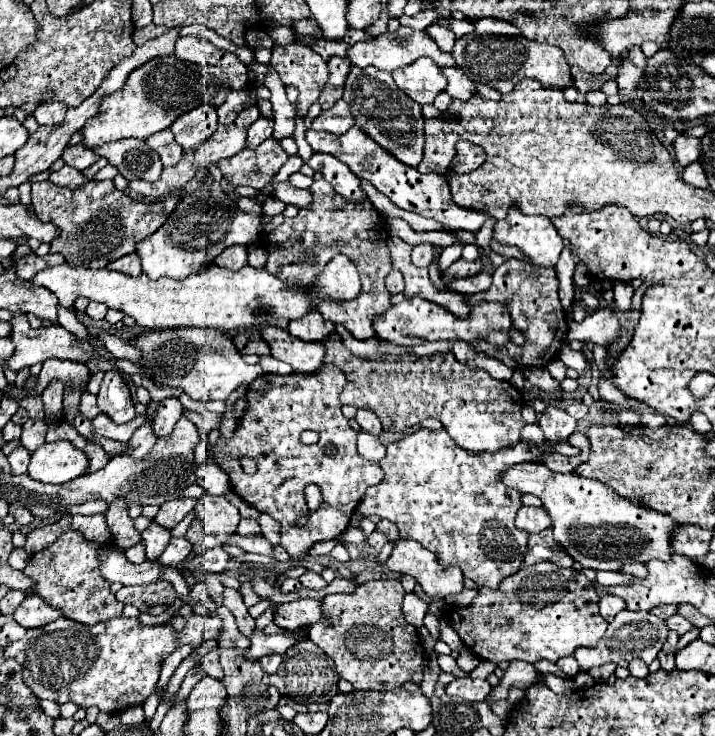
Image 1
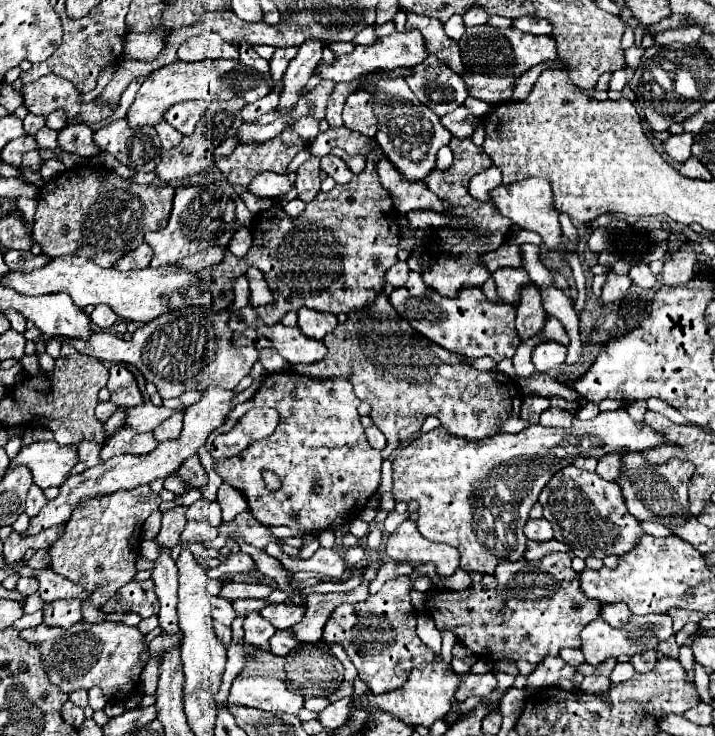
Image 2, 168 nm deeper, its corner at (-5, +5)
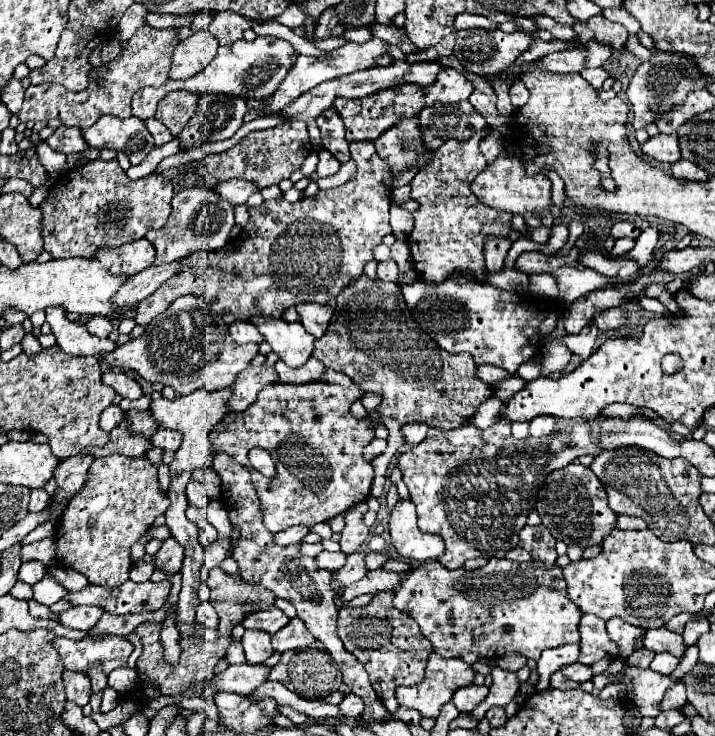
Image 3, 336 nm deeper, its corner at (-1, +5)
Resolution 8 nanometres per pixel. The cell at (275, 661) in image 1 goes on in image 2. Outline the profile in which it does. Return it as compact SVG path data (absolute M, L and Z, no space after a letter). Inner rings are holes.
M283 630L283 632L275 632L275 636L271 638L271 652L277 656L285 656L289 654L289 650L293 650L299 644L299 640L293 636L291 630Z

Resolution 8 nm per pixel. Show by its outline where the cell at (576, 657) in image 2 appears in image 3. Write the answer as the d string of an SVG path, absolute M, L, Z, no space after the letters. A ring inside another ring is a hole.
M571 644L571 646L559 646L559 648L551 648L545 650L537 662L537 672L539 672L539 680L535 684L535 689L539 692L550 687L550 677L557 672L561 666L567 664L575 664L579 656L579 646Z

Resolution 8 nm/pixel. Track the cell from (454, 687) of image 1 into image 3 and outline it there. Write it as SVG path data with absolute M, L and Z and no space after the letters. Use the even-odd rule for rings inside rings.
M477 684L463 686L453 694L453 704L461 712L471 712L487 696L487 692L489 692L489 688L485 684L481 684L481 686L477 686Z

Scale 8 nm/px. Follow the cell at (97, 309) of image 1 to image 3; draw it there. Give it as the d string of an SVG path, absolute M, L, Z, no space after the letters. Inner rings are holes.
M99 314L91 316L91 320L89 320L85 326L87 326L87 330L89 330L91 334L95 334L95 336L99 336L99 338L107 338L107 336L111 334L111 330L113 330L111 320L105 318L105 316L99 316Z

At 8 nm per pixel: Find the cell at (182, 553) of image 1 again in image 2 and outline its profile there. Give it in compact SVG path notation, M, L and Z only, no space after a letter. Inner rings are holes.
M191 520L187 522L183 534L181 534L181 540L187 540L187 542L205 542L209 540L209 522L207 520Z

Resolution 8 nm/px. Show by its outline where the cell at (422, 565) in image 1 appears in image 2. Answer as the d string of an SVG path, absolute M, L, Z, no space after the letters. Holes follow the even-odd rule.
M405 520L387 540L387 556L395 562L407 562L419 566L433 562L443 576L451 576L459 566L457 548L445 542L431 542L423 538L413 520Z

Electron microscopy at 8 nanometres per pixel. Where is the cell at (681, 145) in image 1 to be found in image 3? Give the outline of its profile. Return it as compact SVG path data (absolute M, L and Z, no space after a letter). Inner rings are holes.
M659 134L655 138L649 138L643 146L641 146L643 154L647 154L649 158L655 158L659 162L677 162L681 160L681 150L679 150L679 138L677 134Z

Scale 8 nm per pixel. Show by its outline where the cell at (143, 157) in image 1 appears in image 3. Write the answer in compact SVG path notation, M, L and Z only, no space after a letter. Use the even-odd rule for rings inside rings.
M103 116L97 124L83 130L83 138L91 148L113 148L125 152L133 166L141 164L153 148L153 136L147 132L145 122L135 116L123 120Z

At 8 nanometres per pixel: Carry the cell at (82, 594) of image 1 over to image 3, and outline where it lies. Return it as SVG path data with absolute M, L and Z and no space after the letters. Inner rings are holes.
M111 454L95 458L83 488L71 498L57 524L55 562L81 572L95 586L117 588L129 578L131 546L167 506L169 498L157 484L157 466L147 456L127 458Z

